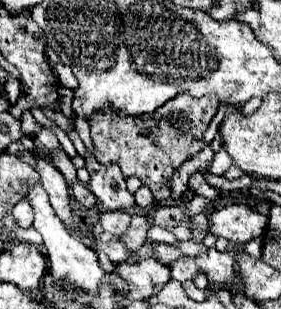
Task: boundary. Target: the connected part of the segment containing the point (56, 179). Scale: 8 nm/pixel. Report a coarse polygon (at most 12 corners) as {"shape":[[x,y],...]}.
{"shape":[[36,153],[22,159],[40,173],[40,183],[56,215],[76,227],[64,175]]}

